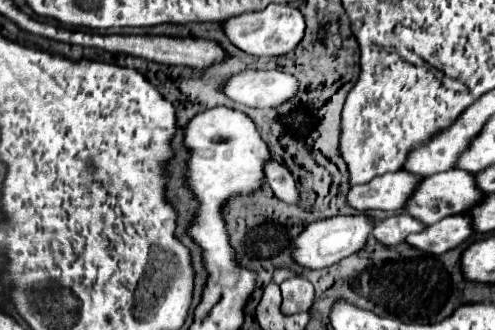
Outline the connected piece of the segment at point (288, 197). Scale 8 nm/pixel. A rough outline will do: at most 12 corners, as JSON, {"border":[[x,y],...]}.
{"border":[[272,160],[266,182],[280,200],[302,204],[294,176]]}

